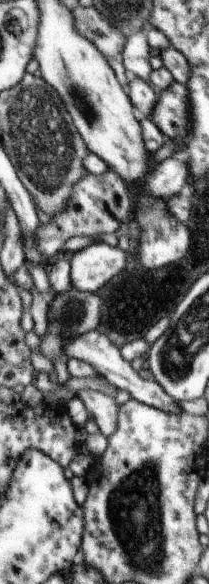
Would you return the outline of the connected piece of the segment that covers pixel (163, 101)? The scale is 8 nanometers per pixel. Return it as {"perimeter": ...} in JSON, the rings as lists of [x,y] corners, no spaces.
{"perimeter":[[[173,81],[157,94],[150,120],[166,139],[185,139],[190,127],[190,106],[187,87]]]}

